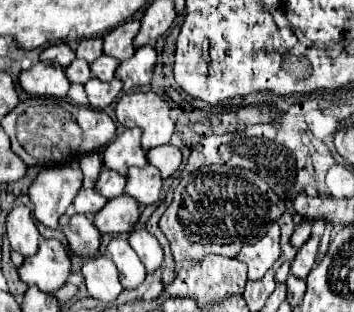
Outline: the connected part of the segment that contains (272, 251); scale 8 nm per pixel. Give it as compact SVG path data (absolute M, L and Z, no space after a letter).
M273 224L273 232L265 234L257 244L245 244L237 258L247 262L247 277L250 280L259 280L263 274L273 266L279 258L279 226Z

